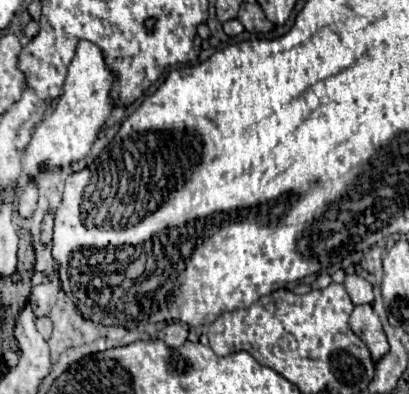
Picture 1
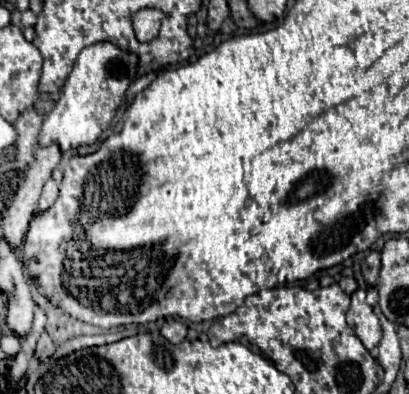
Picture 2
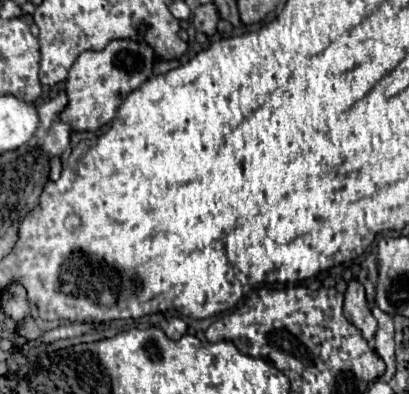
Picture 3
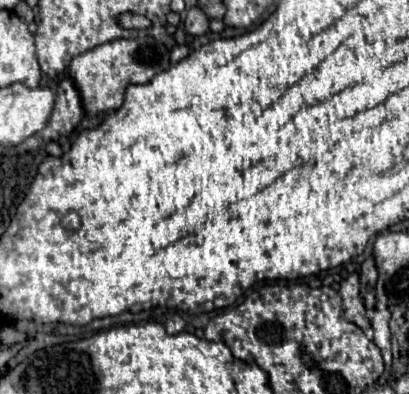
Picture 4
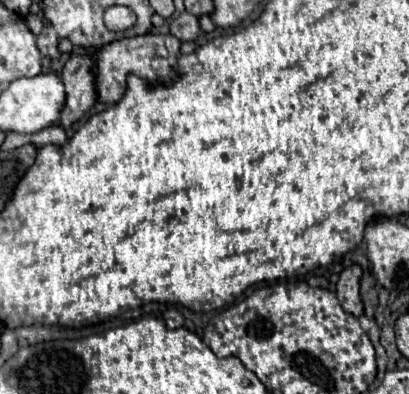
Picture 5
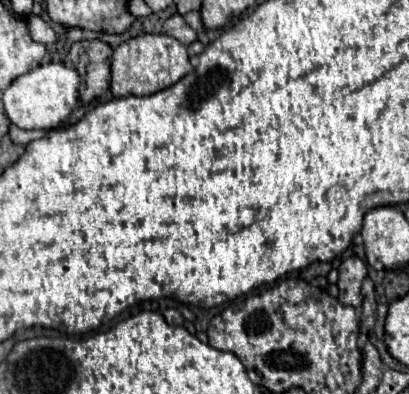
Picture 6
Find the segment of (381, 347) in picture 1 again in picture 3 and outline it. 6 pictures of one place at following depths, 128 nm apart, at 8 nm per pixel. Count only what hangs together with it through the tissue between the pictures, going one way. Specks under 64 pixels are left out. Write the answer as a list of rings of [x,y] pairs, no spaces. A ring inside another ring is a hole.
[[[350,280],[348,288],[344,292],[344,316],[362,332],[366,340],[372,340],[378,328],[378,322],[374,320],[366,296],[364,296],[364,286],[358,280]]]

